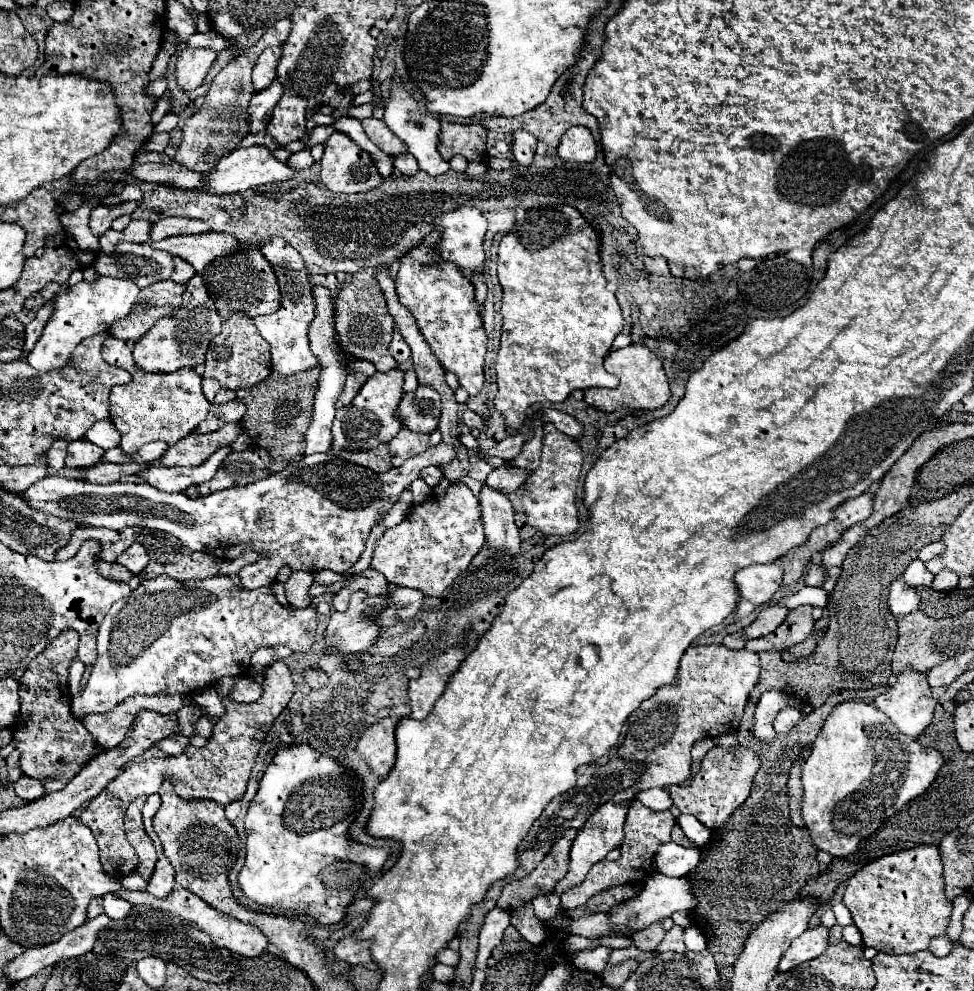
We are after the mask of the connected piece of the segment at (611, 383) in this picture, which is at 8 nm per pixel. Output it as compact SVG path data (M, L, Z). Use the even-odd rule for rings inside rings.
M554 205L526 211L526 217L498 245L498 281L504 293L500 309L504 325L496 359L498 393L494 407L508 427L520 429L526 409L534 403L564 401L574 389L618 387L618 377L608 373L602 361L610 353L614 337L622 331L624 319L614 293L606 289L598 233L578 209Z

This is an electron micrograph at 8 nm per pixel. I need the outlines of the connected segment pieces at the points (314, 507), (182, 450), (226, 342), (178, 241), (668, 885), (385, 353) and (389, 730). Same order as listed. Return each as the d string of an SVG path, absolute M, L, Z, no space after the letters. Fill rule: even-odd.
M438 443L436 447L428 447L424 453L410 457L398 469L390 469L388 473L374 473L366 467L348 463L332 453L314 453L302 457L298 463L288 465L280 473L272 473L266 479L260 479L246 487L230 487L206 497L190 499L184 493L162 493L146 483L116 483L116 485L94 485L82 479L70 479L64 475L48 475L24 491L26 501L44 513L74 519L80 525L108 527L108 529L124 529L124 527L150 527L166 531L182 541L184 547L194 551L208 551L218 559L236 559L244 551L256 551L260 559L252 565L240 569L240 581L246 589L256 589L264 585L272 585L280 567L288 565L292 571L308 571L316 573L320 569L330 569L336 573L348 571L362 555L364 543L372 525L380 523L386 511L396 503L400 493L410 487L410 483L418 477L424 467L440 467L442 463L450 463L456 459L458 449L450 443Z
M228 423L214 433L206 433L206 435L190 433L176 445L168 447L168 451L164 453L164 457L160 461L166 467L202 465L214 451L218 451L224 445L232 445L234 439L240 435L240 431L242 431L240 423Z
M232 315L224 321L222 331L210 341L210 349L204 361L204 377L218 379L226 389L246 389L264 381L270 373L270 345L258 333L254 319L244 315Z
M202 233L202 235L178 235L178 237L166 237L158 243L150 243L152 249L160 249L170 253L172 257L180 257L188 261L198 273L214 261L216 257L230 255L240 249L240 241L232 237L230 233Z
M652 873L648 879L646 879L646 885L644 889L640 891L640 895L636 895L634 899L628 899L620 905L614 905L608 913L608 919L610 923L614 925L612 931L616 933L622 933L622 931L628 931L628 933L636 933L660 919L666 919L670 917L674 911L690 911L696 907L696 897L692 895L690 891L690 883L686 877L678 877L678 879L672 879L672 877L666 877L662 873Z
M360 269L352 273L346 281L340 285L340 293L334 301L336 305L336 333L338 341L346 353L348 359L364 359L376 365L376 371L388 371L400 367L400 363L390 355L388 347L394 333L394 321L386 309L384 293L378 287L378 281L374 277L378 269Z
M386 717L366 729L366 733L358 741L358 753L368 761L370 769L378 777L384 779L390 773L396 761L396 737L392 717Z

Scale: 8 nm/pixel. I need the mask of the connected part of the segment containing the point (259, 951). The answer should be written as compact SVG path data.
M128 889L116 891L114 895L116 895L116 897L122 897L124 901L130 901L130 903L134 903L134 905L150 905L150 907L154 907L154 909L162 909L162 911L168 911L168 913L172 913L172 915L178 915L178 917L182 917L182 919L186 919L186 921L194 921L194 923L198 923L198 927L200 927L202 931L206 931L206 933L212 937L212 941L214 941L216 945L226 947L226 949L230 949L232 953L240 953L240 955L244 955L244 957L258 957L258 955L264 955L264 953L266 953L268 939L266 939L266 935L264 935L256 925L242 923L242 921L238 921L238 919L234 919L234 917L228 917L228 915L224 915L224 913L212 909L210 905L206 905L206 901L202 901L198 895L194 895L194 893L186 891L186 889L174 889L174 891L172 891L168 897L164 897L164 899L150 897L146 891L142 893L142 891L128 891Z

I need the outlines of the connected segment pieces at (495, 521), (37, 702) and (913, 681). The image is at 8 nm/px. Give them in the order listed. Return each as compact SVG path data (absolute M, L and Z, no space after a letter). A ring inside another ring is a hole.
M484 485L480 493L482 521L486 539L492 547L508 549L512 553L520 551L520 535L514 525L514 509L506 493Z
M62 631L38 657L34 657L20 681L22 713L12 727L16 749L20 751L20 769L24 775L38 779L44 789L60 791L66 783L98 755L96 741L90 737L82 721L70 715L68 667L78 649L78 633Z
M904 669L902 673L890 679L886 691L876 697L874 705L884 715L888 715L904 735L910 735L912 739L916 739L930 725L934 707L938 705L938 697L932 693L932 687L926 681L926 673L920 673L916 669Z

